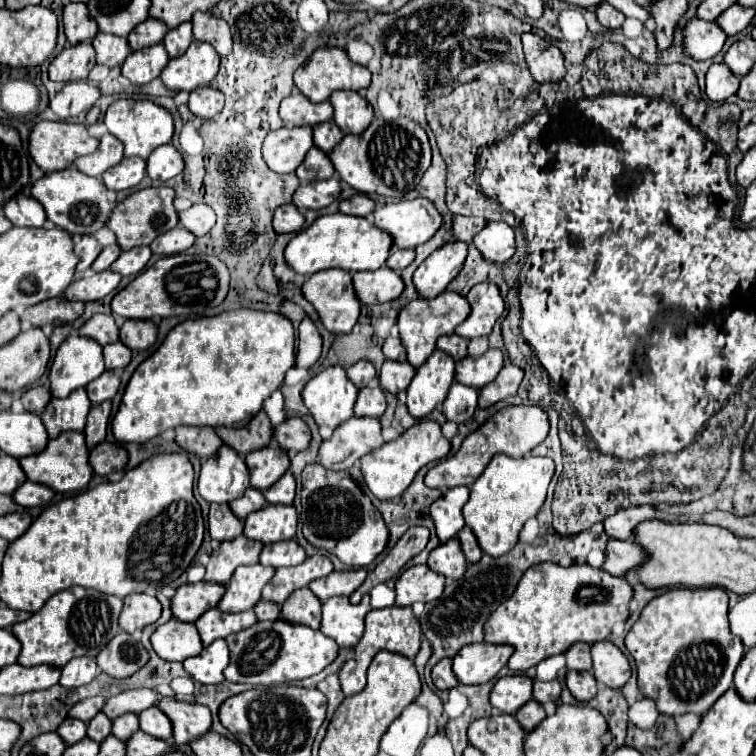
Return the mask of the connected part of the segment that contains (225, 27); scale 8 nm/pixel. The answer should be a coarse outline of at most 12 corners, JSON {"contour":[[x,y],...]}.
{"contour":[[211,12],[193,14],[193,36],[219,56],[231,52],[229,24]]}

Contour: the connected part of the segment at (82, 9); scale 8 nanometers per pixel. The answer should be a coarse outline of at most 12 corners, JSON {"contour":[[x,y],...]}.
{"contour":[[65,4],[63,28],[71,44],[91,40],[99,28],[85,4]]}

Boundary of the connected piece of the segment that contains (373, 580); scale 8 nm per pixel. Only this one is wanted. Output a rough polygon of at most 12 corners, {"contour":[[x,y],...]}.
{"contour":[[425,526],[409,528],[367,580],[351,594],[359,604],[373,586],[397,576],[429,540]]}

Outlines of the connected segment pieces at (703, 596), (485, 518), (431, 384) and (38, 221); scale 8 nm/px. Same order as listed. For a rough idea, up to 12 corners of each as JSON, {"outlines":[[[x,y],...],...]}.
{"outlines":[[[721,588],[653,598],[625,646],[645,698],[703,716],[743,658]],[[493,456],[465,524],[503,556],[545,502],[555,464]],[[435,350],[407,388],[411,416],[443,404],[455,362]],[[31,196],[11,198],[5,216],[13,226],[41,228],[43,206]]]}

